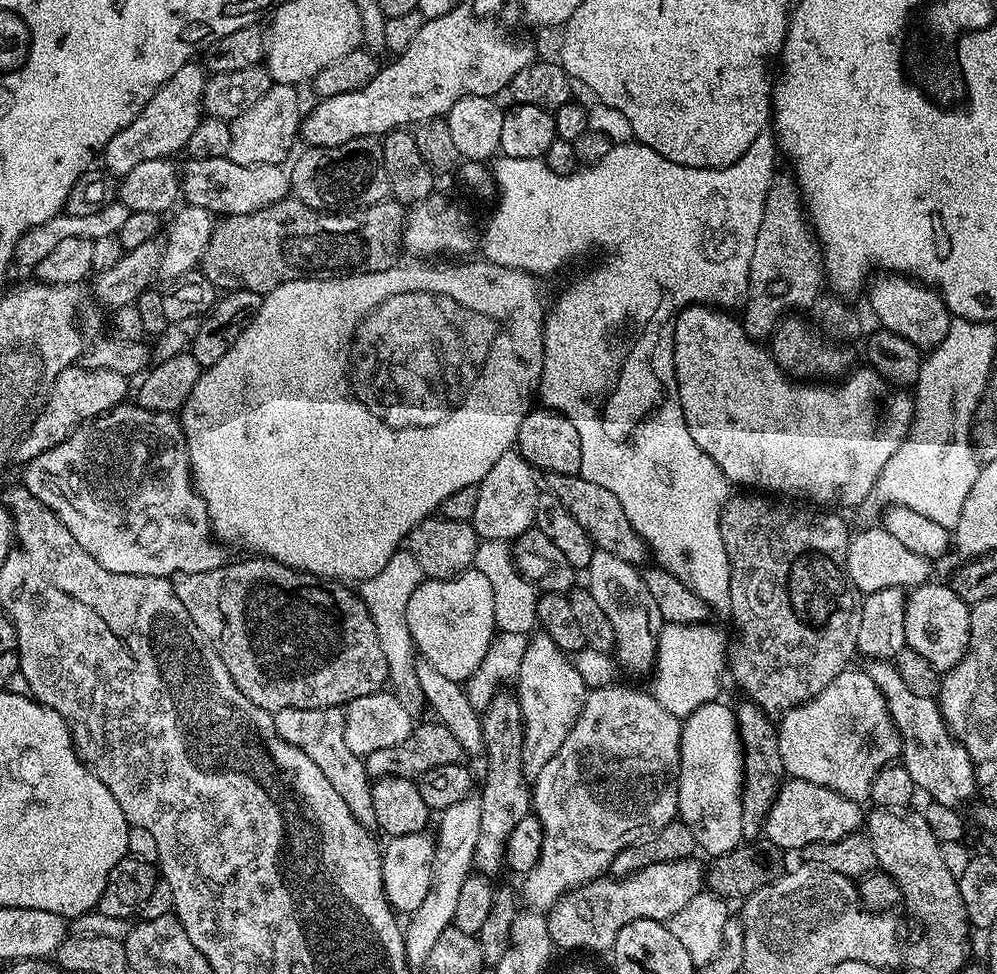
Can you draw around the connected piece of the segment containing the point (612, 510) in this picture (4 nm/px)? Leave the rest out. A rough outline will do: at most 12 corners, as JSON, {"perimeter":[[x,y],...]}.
{"perimeter":[[551,474],[553,492],[599,551],[637,566],[648,544],[622,502],[582,475]]}

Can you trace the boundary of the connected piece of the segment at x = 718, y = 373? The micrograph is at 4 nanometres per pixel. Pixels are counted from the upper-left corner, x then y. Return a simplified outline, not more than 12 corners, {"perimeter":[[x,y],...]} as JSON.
{"perimeter":[[727,311],[676,315],[690,438],[733,485],[856,508],[914,400],[793,382]]}

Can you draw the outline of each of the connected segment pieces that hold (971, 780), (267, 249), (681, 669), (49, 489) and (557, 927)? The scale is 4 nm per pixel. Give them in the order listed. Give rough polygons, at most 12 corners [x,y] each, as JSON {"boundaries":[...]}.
{"boundaries":[[[868,660],[900,735],[902,765],[928,800],[959,809],[977,765],[936,700],[895,663]],[[405,205],[224,216],[202,271],[267,294],[401,263]],[[665,623],[652,697],[682,722],[720,696],[724,636]],[[119,404],[23,468],[107,572],[226,562],[173,413]],[[689,858],[597,878],[546,916],[557,949],[607,953],[705,887]]]}

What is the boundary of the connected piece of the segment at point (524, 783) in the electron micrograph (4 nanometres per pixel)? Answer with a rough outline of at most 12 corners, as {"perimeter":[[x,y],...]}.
{"perimeter":[[511,691],[480,717],[488,773],[474,868],[496,878],[530,815],[524,719]]}

